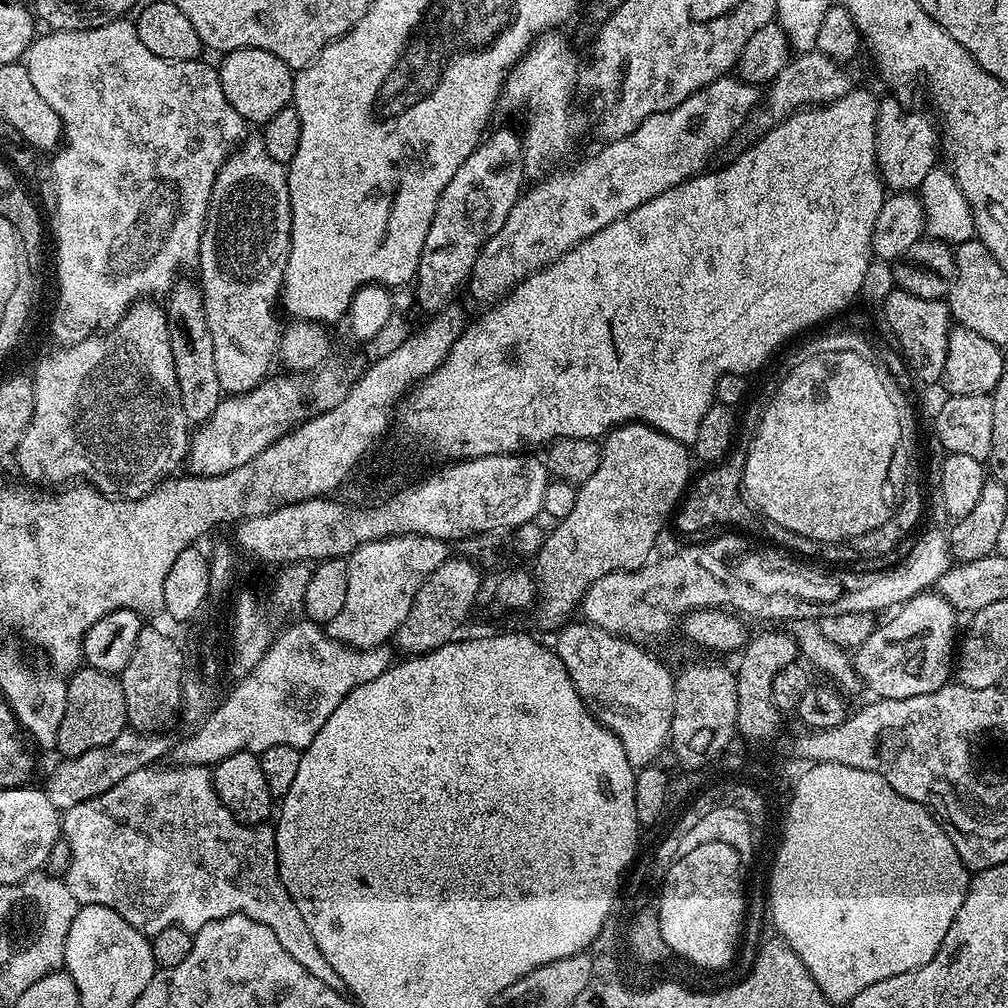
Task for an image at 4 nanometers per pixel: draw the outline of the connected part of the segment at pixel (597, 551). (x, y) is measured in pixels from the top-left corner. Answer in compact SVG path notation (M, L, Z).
M621 424L603 437L598 470L585 484L576 488L574 510L555 525L560 531L560 624L572 616L575 608L577 611L586 590L594 582L606 574L629 572L647 564L663 524L667 520L669 523L689 487L692 464L694 460L689 445L654 430L648 424Z

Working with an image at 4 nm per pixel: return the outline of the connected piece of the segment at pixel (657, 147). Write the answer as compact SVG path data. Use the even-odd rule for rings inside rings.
M732 74L721 76L702 90L690 94L684 102L678 102L678 106L646 118L646 122L642 122L630 134L605 143L601 152L594 153L581 164L574 165L566 172L556 172L546 177L529 192L527 189L510 210L502 230L498 230L498 234L484 243L472 266L470 285L476 291L477 298L487 302L499 301L521 280L557 260L575 244L581 244L586 238L598 234L598 230L610 226L610 222L630 214L630 210L650 202L650 198L703 173L709 167L708 159L743 126L752 107L761 103L761 93L756 92L759 92L757 85L747 84Z

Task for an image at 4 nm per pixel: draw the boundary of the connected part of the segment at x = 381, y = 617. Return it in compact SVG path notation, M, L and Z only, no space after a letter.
M387 536L361 544L358 550L347 557L346 602L342 605L338 618L326 625L328 636L351 648L379 648L387 645L395 637L402 622L406 622L410 606L414 602L414 594L418 594L422 582L426 582L428 575L438 570L444 560L449 559L448 548L445 541L429 536Z

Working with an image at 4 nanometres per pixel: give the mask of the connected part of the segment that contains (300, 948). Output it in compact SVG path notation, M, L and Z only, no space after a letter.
M149 766L134 770L134 774L122 778L122 782L118 782L118 786L114 786L110 790L106 790L86 802L82 802L78 806L67 809L63 813L62 836L68 843L71 856L71 863L66 869L66 883L70 894L74 894L77 905L97 904L98 906L113 908L119 916L126 918L126 922L130 922L130 926L134 926L134 930L144 933L149 938L157 936L158 933L170 926L178 926L190 933L195 933L197 928L206 926L206 922L221 920L227 916L234 915L236 912L240 912L243 916L249 916L258 922L268 924L274 930L278 942L282 942L286 954L290 954L290 958L294 958L294 962L298 962L298 966L310 970L310 974L314 974L314 978L318 978L326 986L339 989L341 987L340 976L334 970L334 966L330 966L330 962L326 962L318 942L314 942L314 934L310 934L310 926L306 926L301 912L298 911L298 906L293 902L292 895L288 893L286 886L282 882L280 867L276 861L275 831L268 826L249 826L235 820L230 814L230 810L226 810L226 806L218 798L218 794L212 785L211 771L208 768L203 768L202 766L160 767L162 766Z

